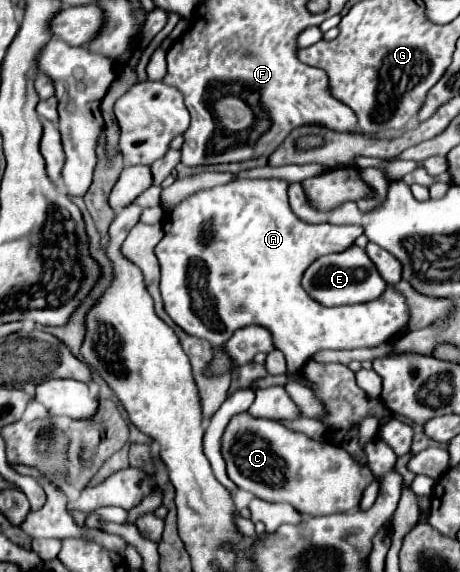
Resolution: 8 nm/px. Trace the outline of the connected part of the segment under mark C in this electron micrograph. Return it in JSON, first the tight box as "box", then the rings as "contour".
{"box":[222,413,374,517],"contour":[[[240,413],[228,423],[228,427],[222,435],[222,455],[224,455],[226,467],[228,467],[228,477],[240,489],[254,493],[254,497],[258,497],[262,501],[290,503],[296,511],[300,511],[300,515],[306,515],[306,517],[356,511],[360,507],[364,489],[374,479],[368,463],[356,461],[346,449],[314,441],[308,435],[290,431],[276,421],[256,419],[248,413]]]}

